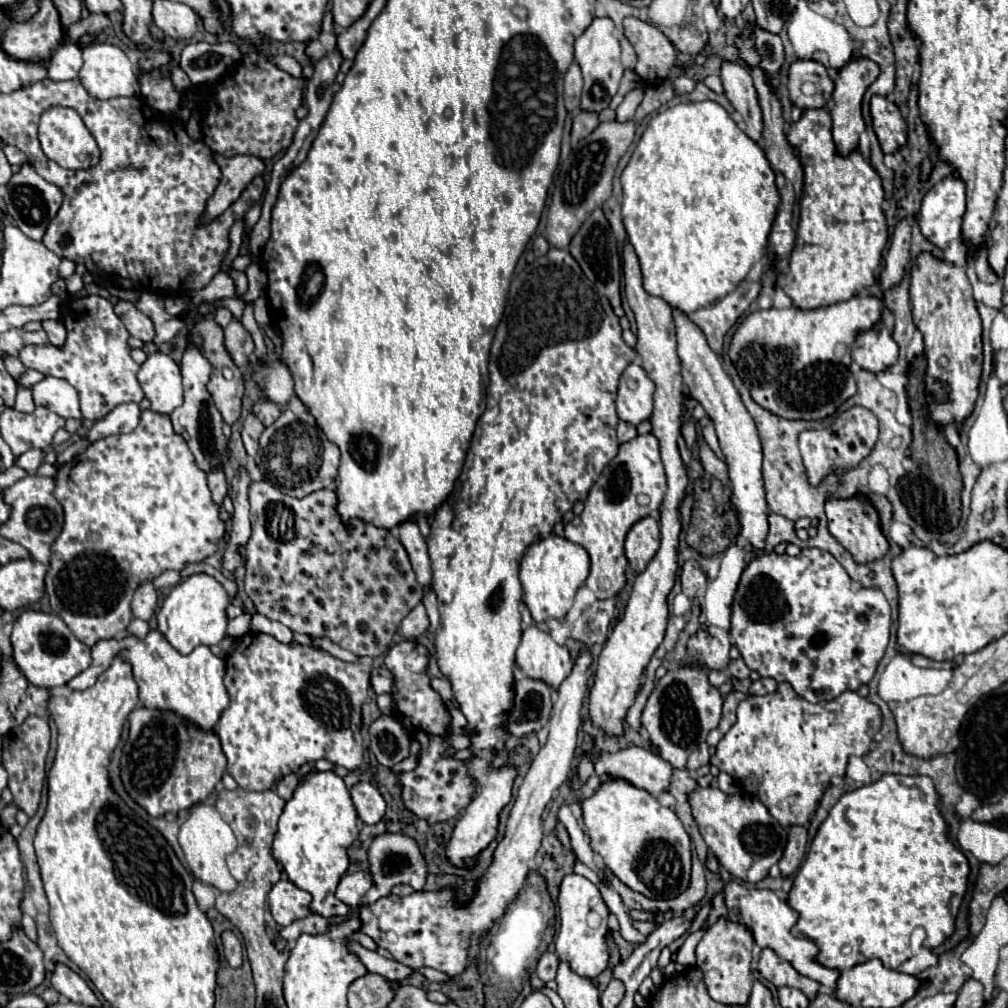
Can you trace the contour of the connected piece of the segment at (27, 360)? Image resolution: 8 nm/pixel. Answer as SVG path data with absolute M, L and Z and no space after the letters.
M98 295L68 299L62 311L62 323L68 331L68 341L62 349L52 345L34 347L28 345L20 351L20 359L28 369L36 369L50 377L66 379L80 393L80 409L84 419L98 421L122 403L140 403L144 391L138 385L136 373L140 365L134 363L128 349L128 337L122 319L114 313L114 305Z

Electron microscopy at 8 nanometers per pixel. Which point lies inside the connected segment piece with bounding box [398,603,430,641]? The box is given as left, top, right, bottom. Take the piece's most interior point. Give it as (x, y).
(415, 624)

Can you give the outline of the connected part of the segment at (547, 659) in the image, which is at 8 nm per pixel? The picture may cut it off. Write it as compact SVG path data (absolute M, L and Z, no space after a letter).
M528 627L522 633L516 651L516 665L530 679L540 679L552 689L558 689L568 677L572 663L574 659L570 657L570 651L538 627Z

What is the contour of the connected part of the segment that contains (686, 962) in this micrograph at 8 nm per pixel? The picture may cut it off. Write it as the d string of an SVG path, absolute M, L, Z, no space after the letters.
M694 931L694 933L690 933L690 935L688 935L688 939L684 941L684 945L682 945L682 947L680 947L680 951L678 951L678 957L676 957L676 961L678 961L678 963L682 963L682 965L684 965L684 967L688 967L688 969L696 963L694 949L696 949L698 941L702 939L702 935L704 935L704 931Z

